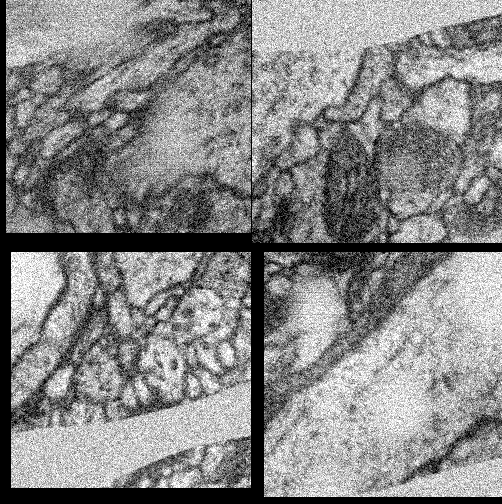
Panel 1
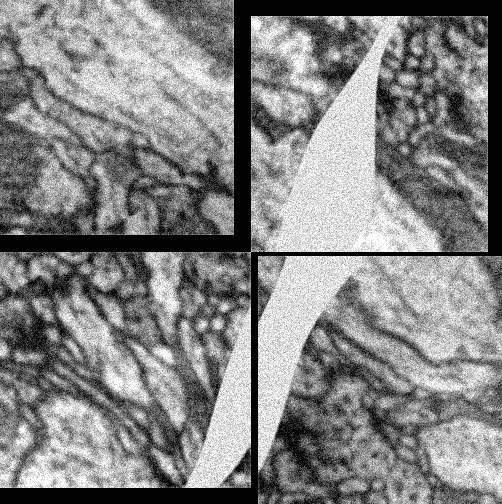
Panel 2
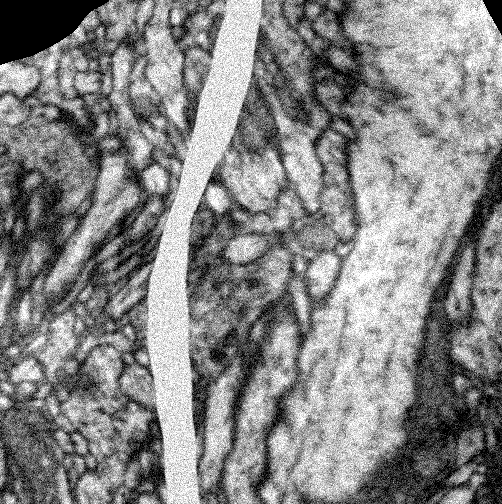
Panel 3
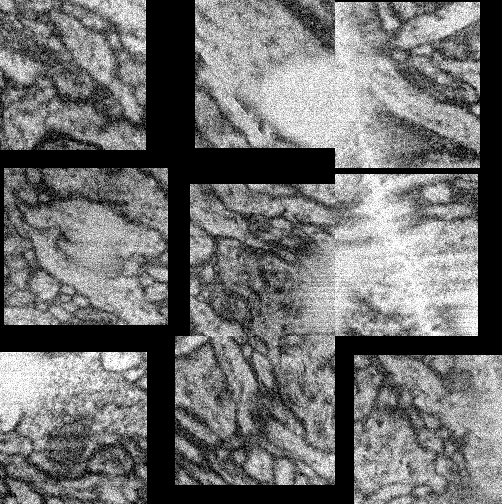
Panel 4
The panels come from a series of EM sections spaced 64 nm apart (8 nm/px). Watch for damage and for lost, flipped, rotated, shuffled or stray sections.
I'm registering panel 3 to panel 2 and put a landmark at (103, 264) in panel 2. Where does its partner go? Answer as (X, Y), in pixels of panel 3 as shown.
(149, 222)

